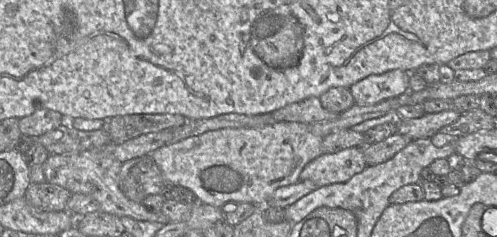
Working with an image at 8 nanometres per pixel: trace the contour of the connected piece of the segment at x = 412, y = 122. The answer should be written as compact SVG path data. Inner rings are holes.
M450 109L438 113L424 114L420 118L404 120L397 124L397 133L408 136L412 141L431 138L441 128L454 123L460 116Z

